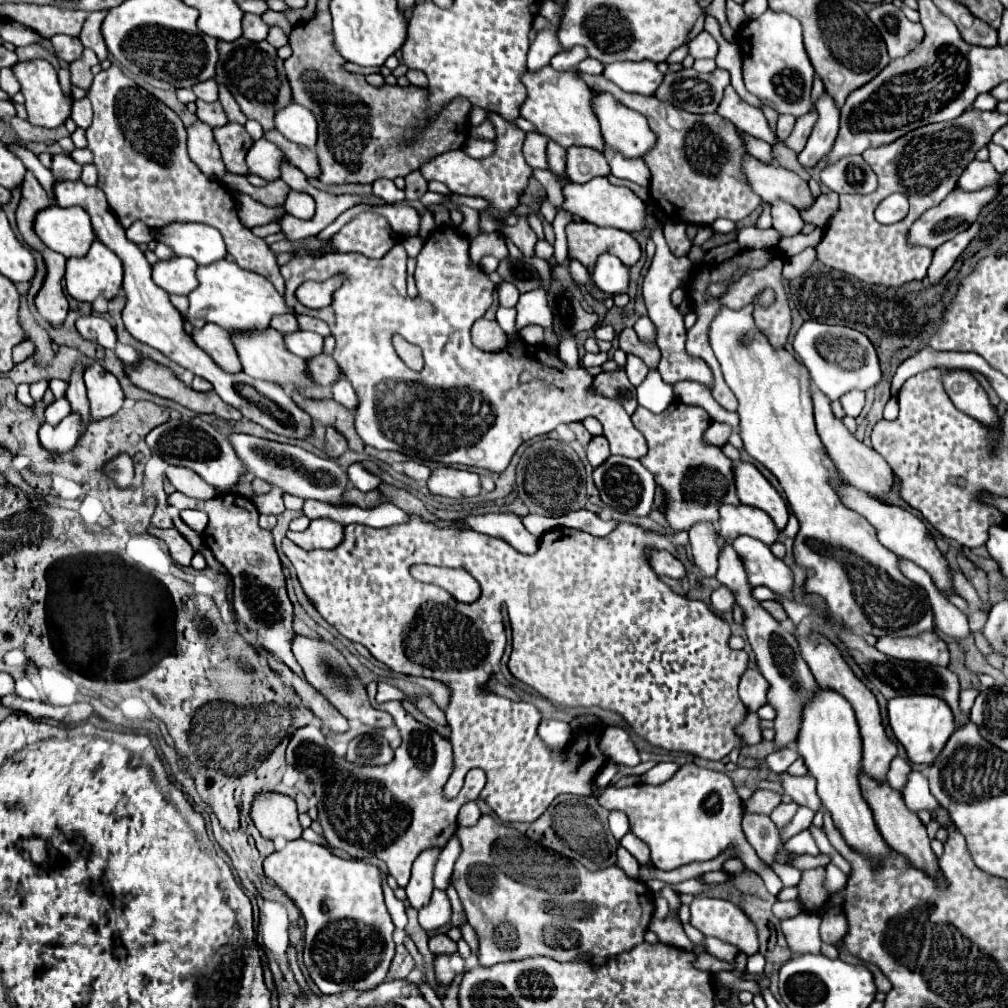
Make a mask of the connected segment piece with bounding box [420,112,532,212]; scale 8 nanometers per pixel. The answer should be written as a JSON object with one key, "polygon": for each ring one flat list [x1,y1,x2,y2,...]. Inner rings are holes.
{"polygon":[[490,112,488,118,496,126,496,152,492,156,474,160,464,150,450,150,450,152,438,154,436,158,430,158,428,162,424,162,420,166,420,172,426,180,435,180,446,184,452,194,482,196,482,198,490,200,490,204,494,208,508,212,518,204,518,194,526,188,526,182,532,176,532,168,526,164,526,160,522,156,524,132,514,122,504,120,496,112]]}

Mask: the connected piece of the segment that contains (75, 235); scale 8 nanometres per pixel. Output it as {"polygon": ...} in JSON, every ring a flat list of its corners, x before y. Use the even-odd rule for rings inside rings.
{"polygon":[[48,206,40,210,34,218,34,232,50,250,66,258,84,256,96,238,88,214,78,206]]}

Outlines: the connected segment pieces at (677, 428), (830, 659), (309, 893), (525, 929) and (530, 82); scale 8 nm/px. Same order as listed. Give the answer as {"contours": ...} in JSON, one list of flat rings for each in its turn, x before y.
{"contours":[[[674,400,664,412,652,414,638,406,632,414,634,426,648,442,648,454,640,462,652,472,656,484,664,490,662,514,672,530,688,530,694,522,716,522,722,504,738,504,732,460,718,446,704,442,704,434,712,424,708,412,700,406,690,406]],[[810,634,808,640,800,640,800,650,804,660,808,662,816,682,822,688,832,688,834,692,842,694,854,708,856,712,856,720,860,726,860,736,862,736,862,744,864,744,864,752,862,752,862,768,864,772,878,780,880,784,886,782,886,774,890,770,890,762,896,758,898,750,896,744,886,736,884,726,882,726,882,718,880,718,880,710,878,710,878,702,874,698,874,694,854,676,854,672,850,670,850,666,844,662,844,658,840,656,840,652,836,650,836,646,832,646,824,636,820,634]],[[292,840,284,850,270,854,264,860,264,874,278,884,278,888,300,908,306,920,306,946,304,966,322,994,340,994,346,990,372,990,386,980,390,962,394,958,394,924,384,904,380,886,380,872,376,866,352,862,330,854,320,844,306,840]],[[482,816,476,826,458,828,462,854,452,872,452,882,462,900,468,922,480,938,478,960,482,966,530,956,548,956,562,962,590,956,596,964,602,964,602,960,628,952,644,942,644,934,654,914,654,898,642,880,626,876,616,864,592,872,580,862,568,860,566,856,532,842,518,830,500,826,502,824,492,816]],[[544,66,536,74,526,72,522,76,522,82,528,88,528,98,520,106,520,114,526,120,530,120,540,134,552,138,554,142,558,142,564,148,568,148,568,146,590,146,590,148,604,152,604,140,600,134,600,124,598,124,598,118,592,110,594,96,590,92,590,88,586,88,586,84,578,78,576,70,558,72,550,66]]]}

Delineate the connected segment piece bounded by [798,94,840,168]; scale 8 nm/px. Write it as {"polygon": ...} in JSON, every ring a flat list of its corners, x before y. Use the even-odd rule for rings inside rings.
{"polygon":[[824,94,822,100,818,100,818,122,804,146,804,150,798,154,798,162,804,168,812,168,822,160,834,146,838,136,838,114,840,110,834,106,834,100]]}

